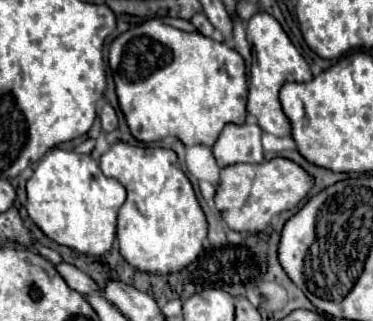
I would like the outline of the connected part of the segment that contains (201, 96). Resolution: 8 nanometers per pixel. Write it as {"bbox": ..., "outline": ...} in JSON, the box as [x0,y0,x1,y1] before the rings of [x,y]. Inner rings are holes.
{"bbox":[109,18,247,146],"outline":[[[161,18],[147,20],[121,36],[109,48],[109,66],[117,86],[121,110],[127,118],[131,134],[141,142],[155,142],[175,134],[185,146],[213,146],[225,124],[245,124],[247,76],[243,56],[223,42],[215,42],[199,32],[183,32],[165,24]]]}

